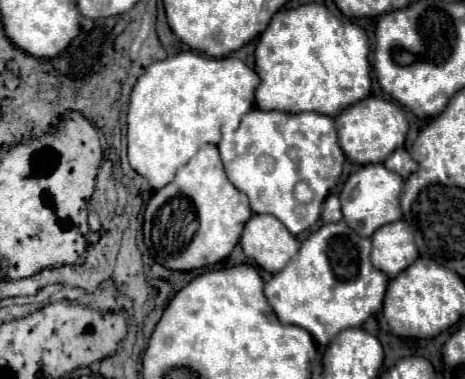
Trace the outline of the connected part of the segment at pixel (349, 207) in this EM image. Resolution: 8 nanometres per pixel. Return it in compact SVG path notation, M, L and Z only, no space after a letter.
M363 165L355 173L347 177L347 181L341 187L339 201L341 201L341 211L345 223L363 237L371 237L379 227L393 223L395 219L401 219L401 207L399 207L399 197L403 189L403 179L385 169L383 165Z

